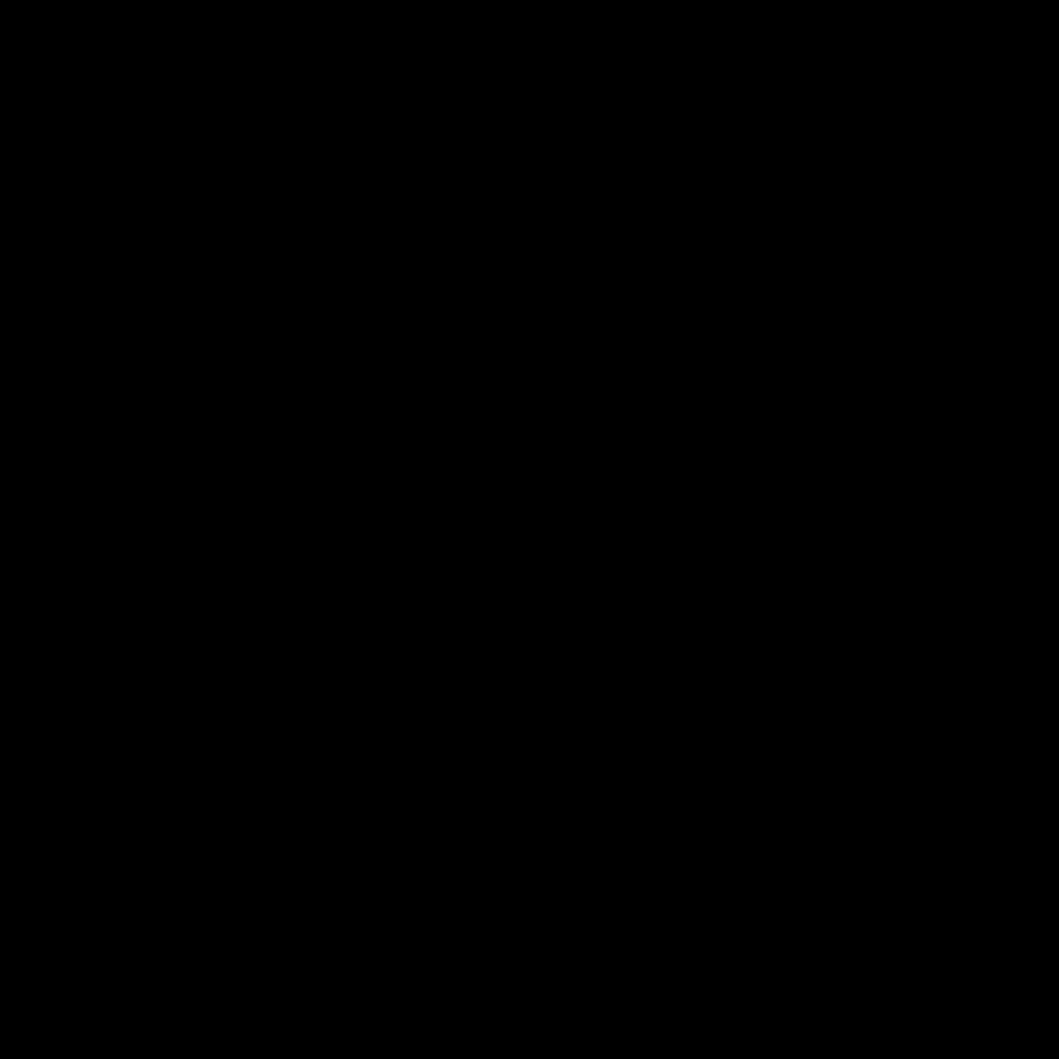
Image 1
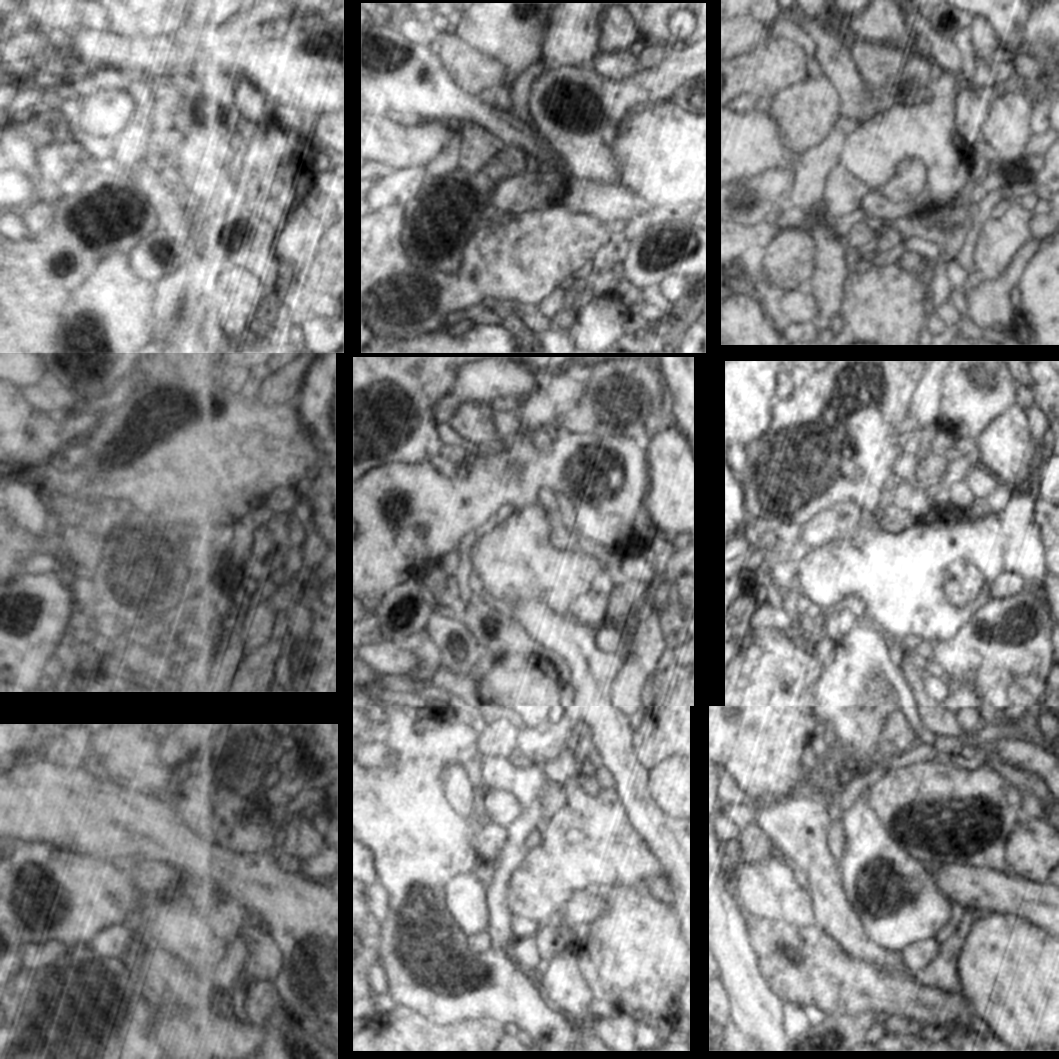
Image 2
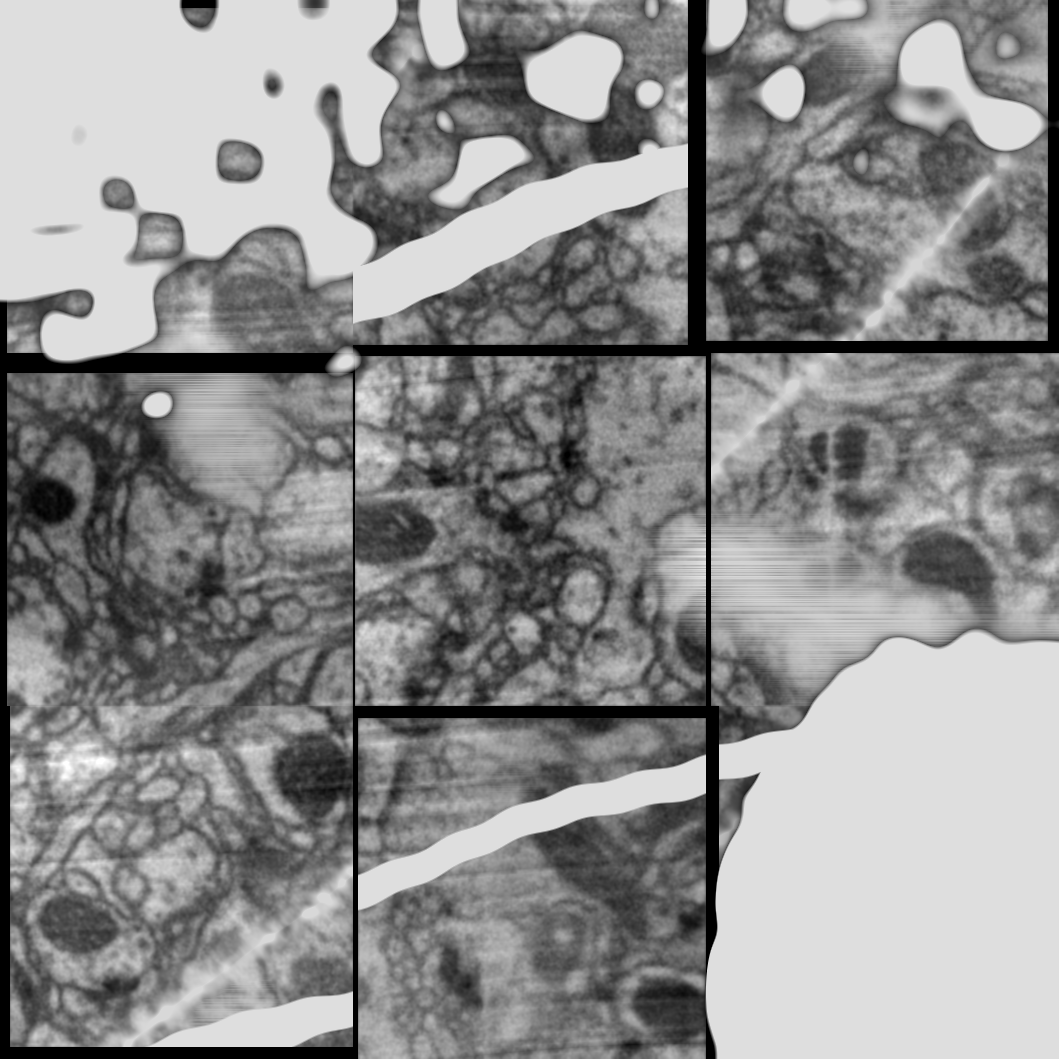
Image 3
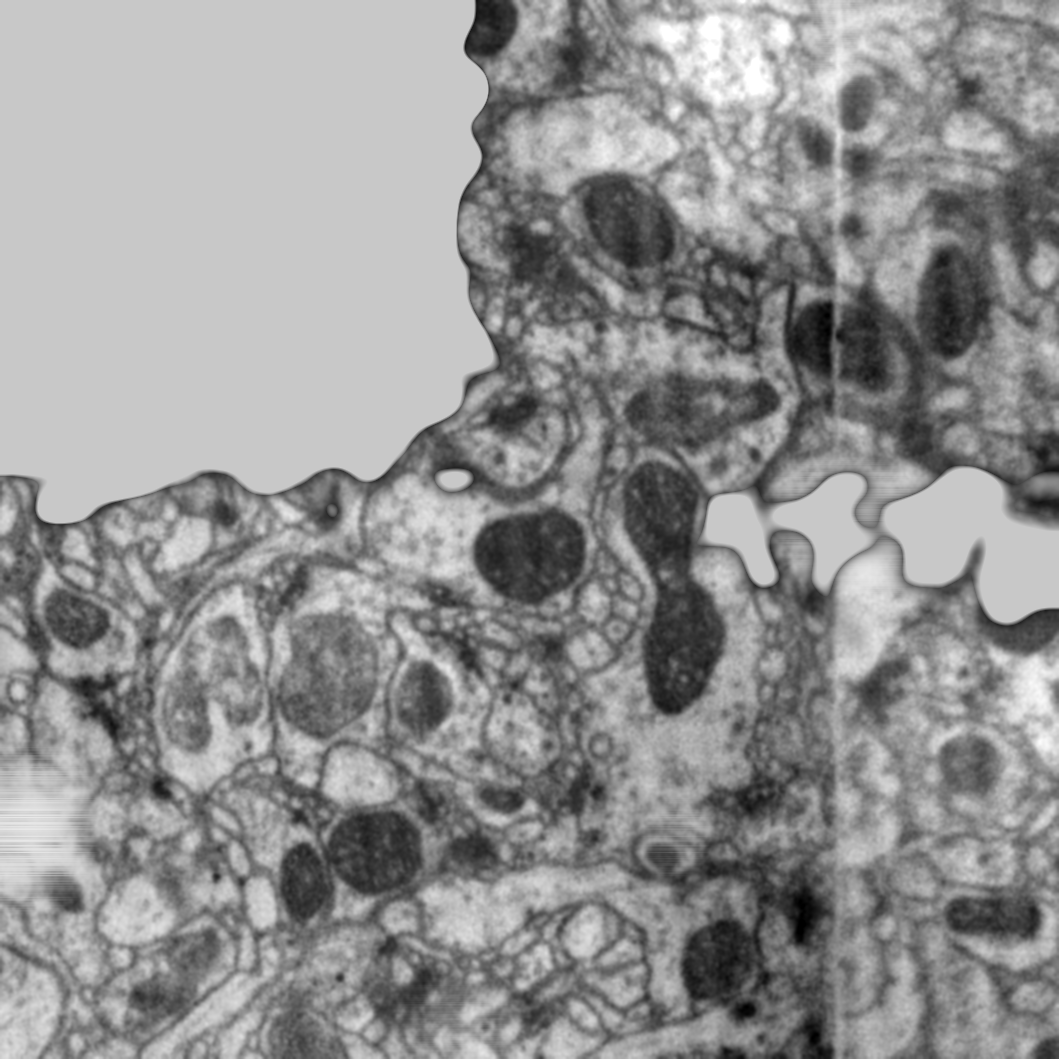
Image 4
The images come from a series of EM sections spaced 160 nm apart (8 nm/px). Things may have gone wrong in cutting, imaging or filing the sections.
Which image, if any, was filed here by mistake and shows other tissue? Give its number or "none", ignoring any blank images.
none

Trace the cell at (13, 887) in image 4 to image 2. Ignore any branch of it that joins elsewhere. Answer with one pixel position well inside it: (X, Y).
(1034, 850)

